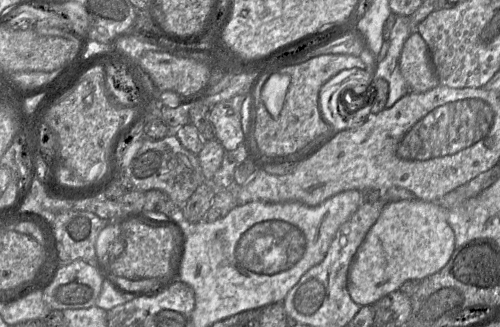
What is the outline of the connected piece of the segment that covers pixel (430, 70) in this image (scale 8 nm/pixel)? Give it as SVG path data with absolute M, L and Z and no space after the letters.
M412 32L404 44L400 71L415 93L427 92L440 84L428 45L418 32Z

